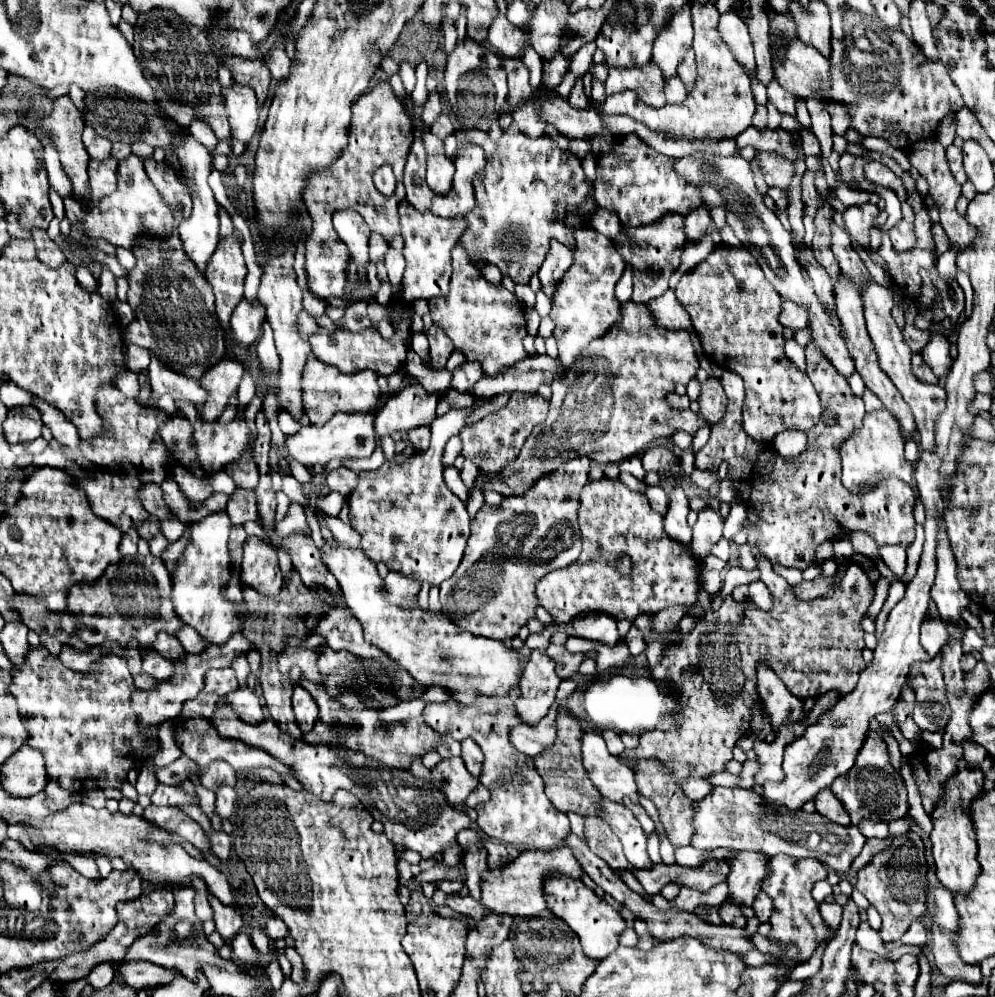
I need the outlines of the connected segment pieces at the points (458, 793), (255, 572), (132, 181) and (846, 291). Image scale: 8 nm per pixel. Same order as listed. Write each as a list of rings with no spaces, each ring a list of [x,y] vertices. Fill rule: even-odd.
[[[446,758],[436,768],[432,768],[432,780],[438,780],[438,784],[444,788],[446,798],[450,804],[464,802],[468,794],[476,790],[480,784],[478,778],[468,774],[462,758]]]
[[[250,536],[244,542],[242,582],[254,586],[264,594],[276,594],[282,588],[282,574],[278,568],[276,548],[262,538]]]
[[[130,154],[126,160],[120,162],[118,166],[118,190],[106,198],[100,200],[100,204],[90,206],[88,212],[82,210],[82,206],[76,202],[76,198],[66,196],[64,198],[66,214],[72,222],[84,220],[86,234],[94,238],[104,238],[114,246],[122,248],[132,248],[140,236],[152,236],[152,238],[162,238],[170,236],[174,230],[174,214],[172,210],[164,204],[160,198],[156,186],[152,186],[152,180],[144,172],[144,164],[138,156]]]
[[[840,270],[840,278],[838,278],[838,284],[834,288],[834,296],[836,296],[836,314],[842,322],[842,328],[844,328],[844,336],[848,340],[848,350],[850,350],[850,356],[854,358],[856,362],[856,372],[862,376],[864,384],[884,402],[884,408],[890,410],[898,420],[900,420],[900,426],[902,426],[902,434],[908,438],[912,436],[912,432],[916,430],[916,424],[914,424],[914,418],[912,418],[912,412],[908,410],[908,404],[904,402],[904,398],[900,398],[900,392],[896,390],[896,386],[892,384],[892,380],[888,378],[888,374],[884,374],[884,370],[880,370],[880,364],[878,364],[878,358],[876,358],[876,352],[874,352],[874,346],[872,346],[872,340],[868,338],[868,330],[866,330],[866,322],[864,322],[864,314],[862,314],[862,300],[860,300],[860,292],[854,288],[852,280],[846,276],[844,270]]]

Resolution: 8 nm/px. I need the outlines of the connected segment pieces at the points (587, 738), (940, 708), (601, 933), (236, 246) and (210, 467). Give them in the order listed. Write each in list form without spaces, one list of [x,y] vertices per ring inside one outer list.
[[[586,732],[582,736],[582,762],[604,798],[612,802],[622,802],[624,798],[632,802],[640,800],[634,772],[608,752],[600,732]]]
[[[938,652],[930,662],[916,662],[910,668],[910,676],[914,678],[912,686],[916,692],[914,722],[928,732],[942,732],[950,718],[950,704],[946,700],[946,684],[940,664],[942,654]]]
[[[550,874],[550,878],[544,884],[544,894],[546,894],[548,908],[558,918],[566,920],[568,926],[578,934],[584,954],[588,954],[588,958],[604,960],[612,950],[618,948],[618,940],[620,940],[622,930],[626,928],[626,920],[604,898],[598,898],[582,882],[560,876],[560,874]]]
[[[226,236],[218,248],[216,254],[208,260],[206,280],[214,286],[216,294],[216,312],[220,326],[226,334],[230,334],[230,316],[238,302],[244,296],[244,278],[246,278],[246,264],[240,250],[240,238],[238,236]]]
[[[234,418],[230,424],[196,424],[194,442],[196,442],[196,462],[206,472],[222,470],[224,464],[240,458],[250,438],[250,430],[244,418]]]

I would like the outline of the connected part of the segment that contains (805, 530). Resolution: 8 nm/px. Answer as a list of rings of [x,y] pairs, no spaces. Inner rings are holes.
[[[814,340],[806,346],[806,362],[808,362],[806,372],[808,372],[810,380],[820,390],[820,398],[822,398],[824,406],[838,414],[838,422],[834,426],[826,426],[826,424],[820,422],[814,430],[810,430],[808,432],[808,446],[806,446],[806,452],[802,456],[780,458],[780,456],[774,454],[774,450],[770,446],[764,448],[762,444],[752,442],[750,438],[744,436],[744,432],[742,432],[744,384],[742,384],[742,378],[736,372],[730,372],[730,370],[724,370],[724,374],[720,378],[720,382],[724,386],[724,392],[728,396],[726,414],[724,414],[724,418],[720,422],[712,424],[710,440],[706,442],[704,448],[700,448],[696,452],[696,466],[700,466],[700,468],[718,468],[718,464],[722,460],[726,460],[730,464],[730,476],[732,476],[732,480],[736,484],[738,482],[748,482],[748,484],[754,482],[754,486],[736,486],[738,500],[744,500],[748,506],[758,508],[760,516],[762,516],[762,522],[758,522],[750,530],[750,542],[740,546],[740,564],[742,564],[742,568],[746,572],[752,572],[752,570],[758,568],[758,562],[750,560],[750,554],[754,554],[754,550],[762,552],[772,564],[806,570],[810,566],[810,560],[814,558],[814,550],[816,550],[818,544],[822,544],[824,540],[840,538],[842,534],[846,536],[846,534],[850,534],[854,530],[868,532],[878,544],[904,544],[904,546],[908,546],[914,540],[912,508],[914,508],[914,502],[916,502],[916,492],[912,490],[910,484],[895,477],[888,478],[882,480],[872,490],[872,494],[852,494],[848,488],[842,486],[842,482],[840,482],[840,446],[846,442],[846,438],[850,438],[860,428],[860,422],[864,418],[864,402],[858,400],[850,392],[848,382],[842,380],[840,374],[836,372],[836,368],[832,366],[832,362],[822,356],[822,352],[820,352],[820,348],[816,346]]]

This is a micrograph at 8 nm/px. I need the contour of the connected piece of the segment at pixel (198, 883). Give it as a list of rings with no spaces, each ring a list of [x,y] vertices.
[[[192,878],[192,886],[194,886],[194,890],[196,890],[196,900],[194,900],[194,904],[196,904],[196,914],[198,914],[198,918],[200,918],[202,922],[206,922],[206,920],[212,918],[212,906],[210,906],[210,902],[208,902],[210,892],[208,892],[208,888],[204,886],[204,880],[202,880],[202,878]]]

